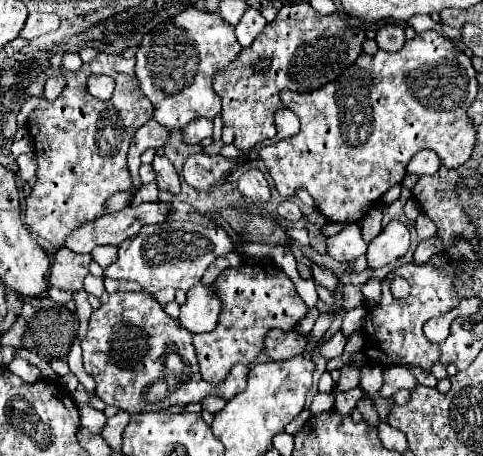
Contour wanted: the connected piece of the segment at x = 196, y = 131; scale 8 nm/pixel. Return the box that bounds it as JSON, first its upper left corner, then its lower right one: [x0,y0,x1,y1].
[181,117,213,145]

